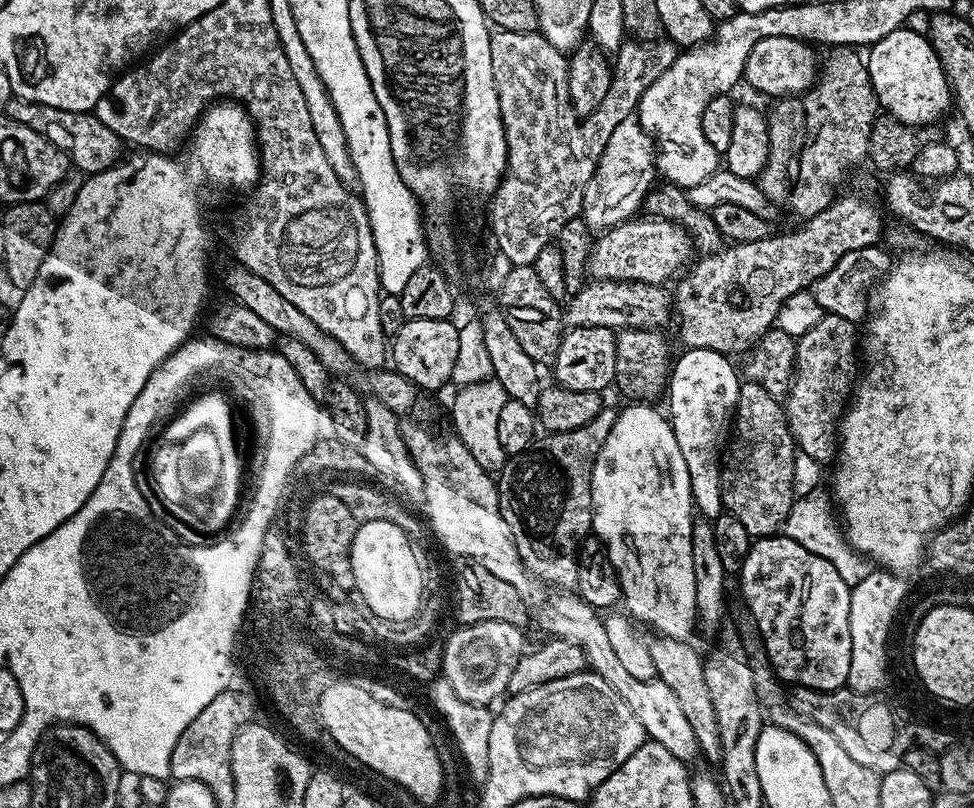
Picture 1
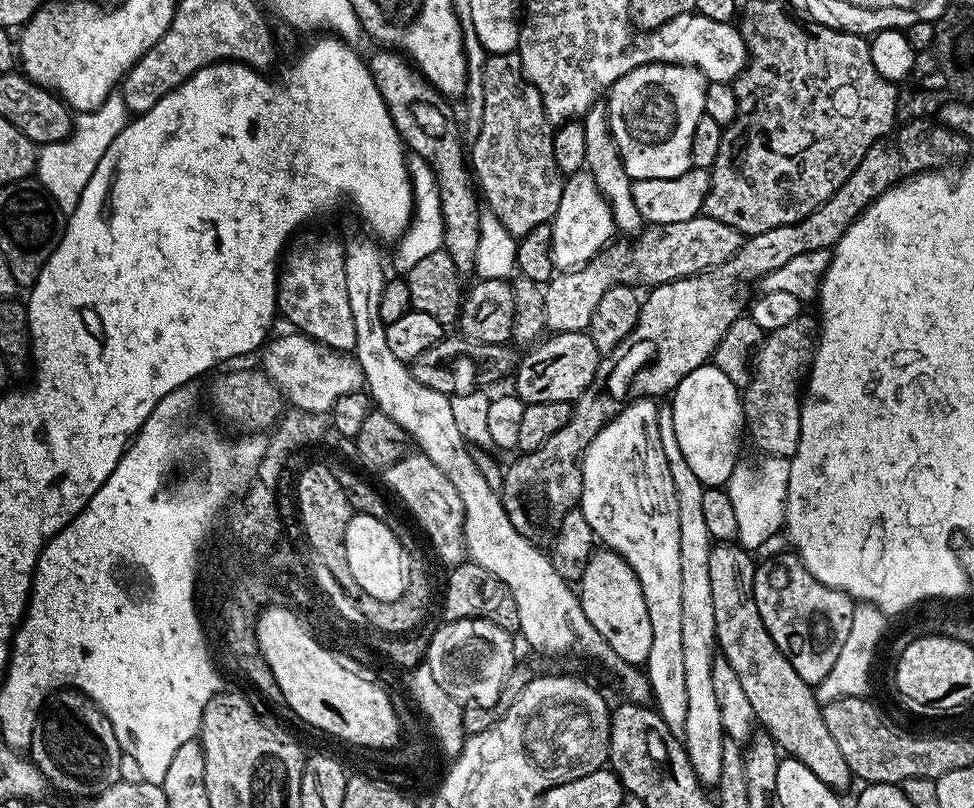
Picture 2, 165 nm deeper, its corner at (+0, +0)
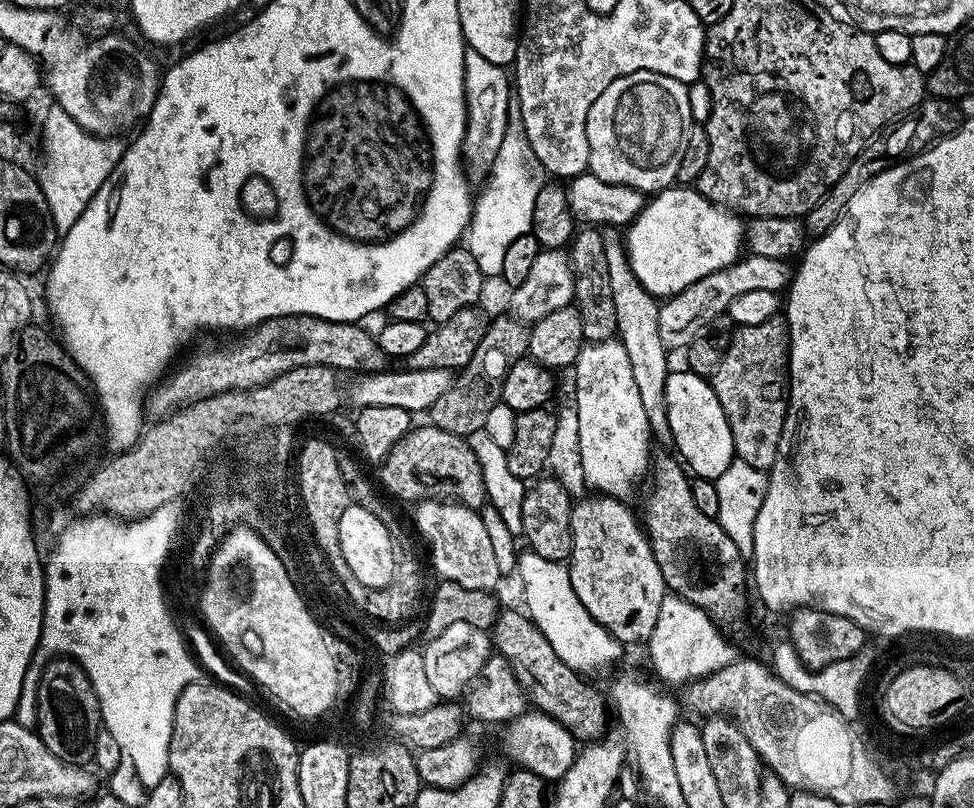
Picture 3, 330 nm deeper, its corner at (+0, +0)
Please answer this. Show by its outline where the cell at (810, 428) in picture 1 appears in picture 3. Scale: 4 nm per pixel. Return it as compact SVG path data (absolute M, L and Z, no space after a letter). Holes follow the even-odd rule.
M773 318L766 322L758 322L758 326L746 326L745 328L737 327L731 333L728 341L728 349L724 352L722 362L712 371L710 383L714 394L718 394L718 402L722 402L722 410L726 414L726 422L730 422L730 434L734 438L734 450L736 451L735 459L749 463L750 466L758 469L771 469L772 463L776 460L776 451L778 442L782 438L782 426L788 413L788 325L783 319Z

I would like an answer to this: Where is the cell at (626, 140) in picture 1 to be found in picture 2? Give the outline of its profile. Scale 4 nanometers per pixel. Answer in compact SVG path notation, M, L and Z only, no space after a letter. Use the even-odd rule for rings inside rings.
M581 170L571 173L564 181L562 202L551 218L552 226L552 263L557 269L568 270L590 262L600 251L607 248L617 231L612 217L612 208L598 190L591 172Z

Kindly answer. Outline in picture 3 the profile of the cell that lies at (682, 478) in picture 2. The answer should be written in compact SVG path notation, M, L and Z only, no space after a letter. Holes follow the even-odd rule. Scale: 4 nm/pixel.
M611 234L605 235L604 245L606 266L610 266L610 291L614 294L618 339L622 346L626 346L626 354L630 358L630 371L634 374L634 383L638 385L638 395L642 398L642 410L646 410L648 427L657 441L668 442L672 439L670 422L666 414L666 382L670 371L670 352L664 347L658 334L660 304L657 297L645 290L632 273L625 245L621 241L619 244Z

